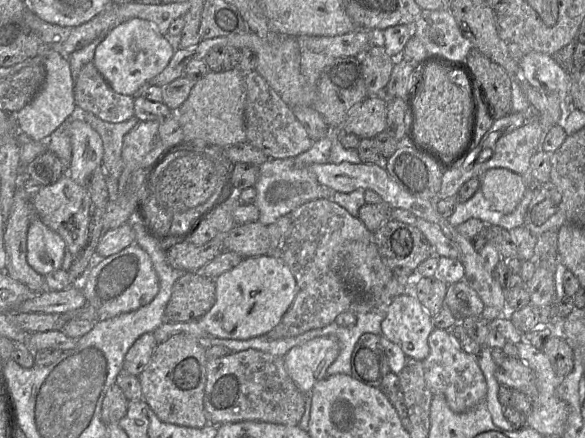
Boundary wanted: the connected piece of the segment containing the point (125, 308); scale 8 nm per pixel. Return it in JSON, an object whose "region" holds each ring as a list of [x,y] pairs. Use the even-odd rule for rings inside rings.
{"region":[[[131,244],[123,250],[105,258],[96,259],[89,270],[82,292],[88,304],[97,312],[98,319],[104,320],[122,313],[131,312],[149,304],[158,292],[158,277],[149,255],[137,244]]]}

